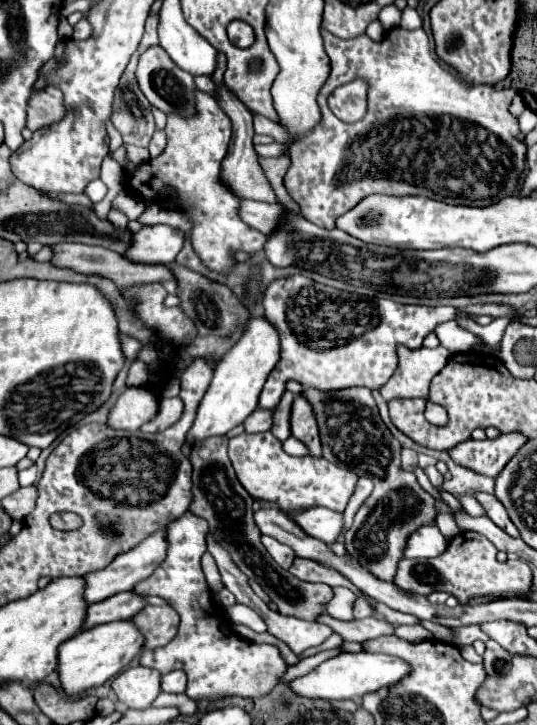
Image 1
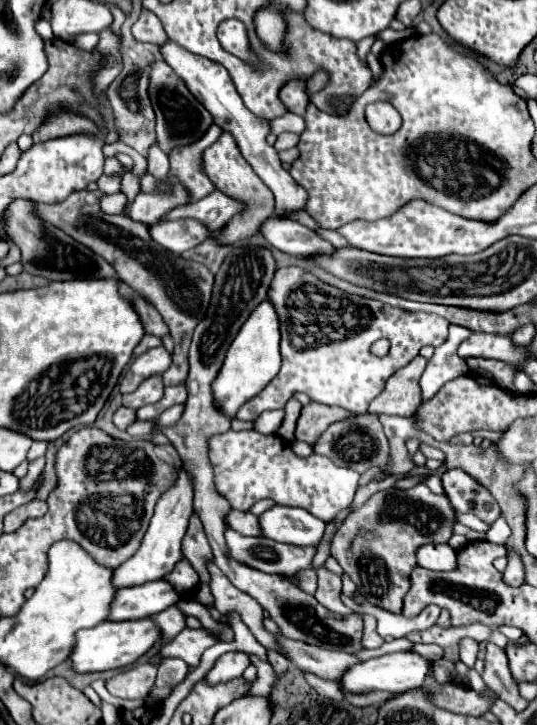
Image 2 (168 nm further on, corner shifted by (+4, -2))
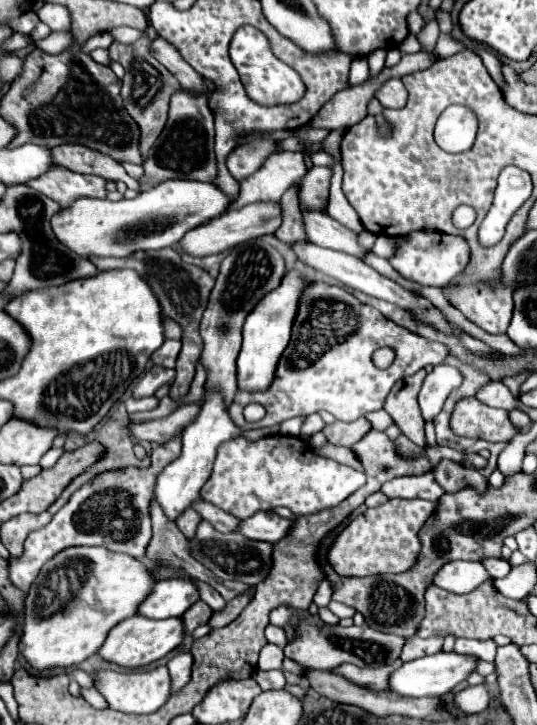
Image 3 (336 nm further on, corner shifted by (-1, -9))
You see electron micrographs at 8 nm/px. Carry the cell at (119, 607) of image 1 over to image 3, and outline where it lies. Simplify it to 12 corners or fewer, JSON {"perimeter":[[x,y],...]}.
{"perimeter":[[188,578],[156,582],[138,612],[182,616],[200,600]]}

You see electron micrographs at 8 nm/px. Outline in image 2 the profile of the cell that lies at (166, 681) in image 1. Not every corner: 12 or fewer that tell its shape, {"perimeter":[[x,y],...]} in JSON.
{"perimeter":[[163,659],[155,687],[175,687],[189,671],[181,659]]}

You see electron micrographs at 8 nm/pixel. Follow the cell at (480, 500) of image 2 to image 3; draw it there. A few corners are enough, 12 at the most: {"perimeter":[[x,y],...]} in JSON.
{"perimeter":[[440,460],[434,480],[446,490],[474,486],[486,490],[486,478],[472,466]]}

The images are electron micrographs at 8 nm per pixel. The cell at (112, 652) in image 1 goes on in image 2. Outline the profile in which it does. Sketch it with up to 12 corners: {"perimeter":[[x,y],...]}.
{"perimeter":[[151,619],[77,631],[75,673],[127,667],[161,633]]}

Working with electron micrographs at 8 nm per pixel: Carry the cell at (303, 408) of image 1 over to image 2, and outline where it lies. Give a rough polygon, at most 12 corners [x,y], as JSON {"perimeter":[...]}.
{"perimeter":[[311,401],[297,419],[295,439],[313,447],[329,423],[353,413]]}

